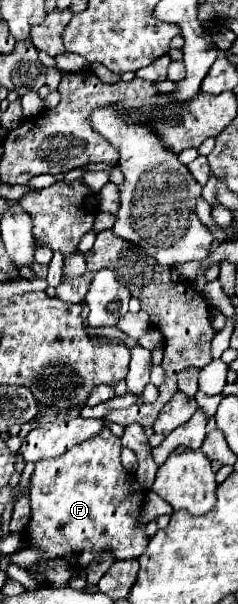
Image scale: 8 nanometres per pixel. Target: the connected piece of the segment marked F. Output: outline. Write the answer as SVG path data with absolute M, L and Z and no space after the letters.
M104 427L98 435L92 439L86 439L84 443L78 443L70 451L66 451L62 457L52 461L36 463L36 469L30 477L30 521L24 529L24 541L30 549L40 551L40 559L30 565L28 573L34 577L40 587L44 587L42 575L36 571L36 567L42 561L52 559L64 559L76 569L86 569L96 555L110 553L116 559L138 559L148 543L150 537L146 535L146 525L140 527L140 507L144 505L144 489L136 481L132 473L126 473L120 463L120 439L112 435L108 427Z

